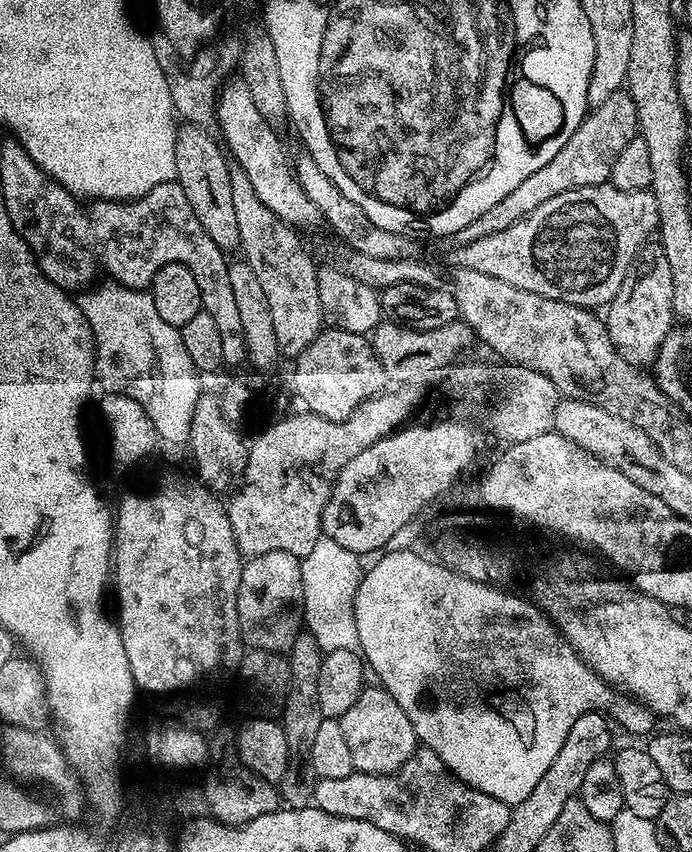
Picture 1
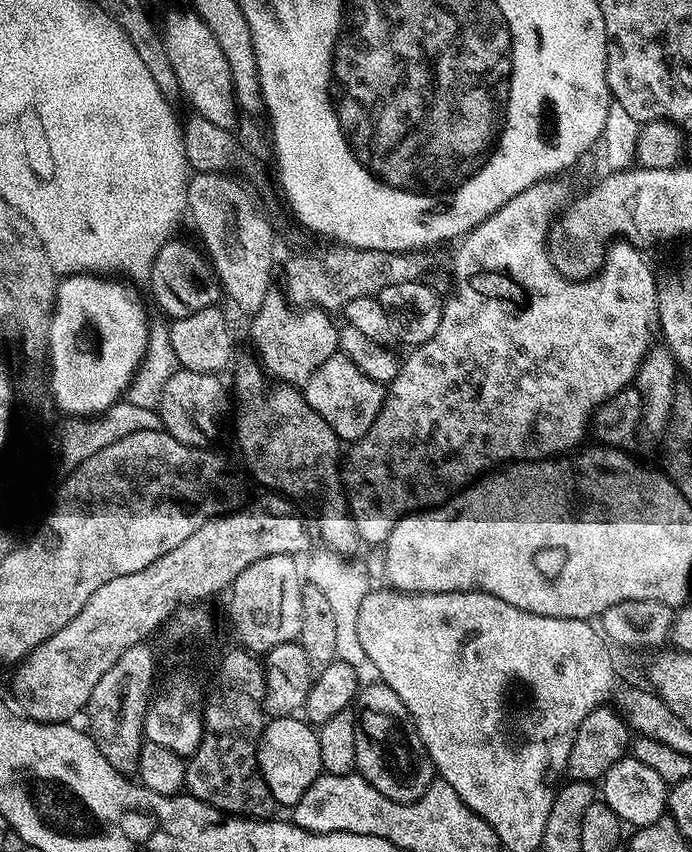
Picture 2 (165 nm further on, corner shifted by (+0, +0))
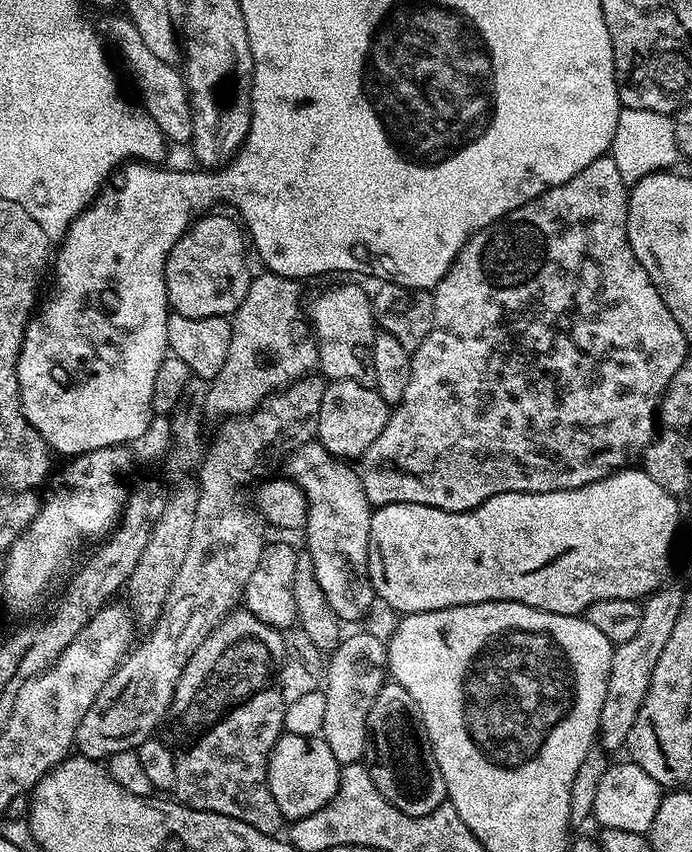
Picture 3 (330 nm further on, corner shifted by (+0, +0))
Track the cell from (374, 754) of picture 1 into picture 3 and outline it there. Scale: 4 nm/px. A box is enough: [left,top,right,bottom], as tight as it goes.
[366,682,448,816]

